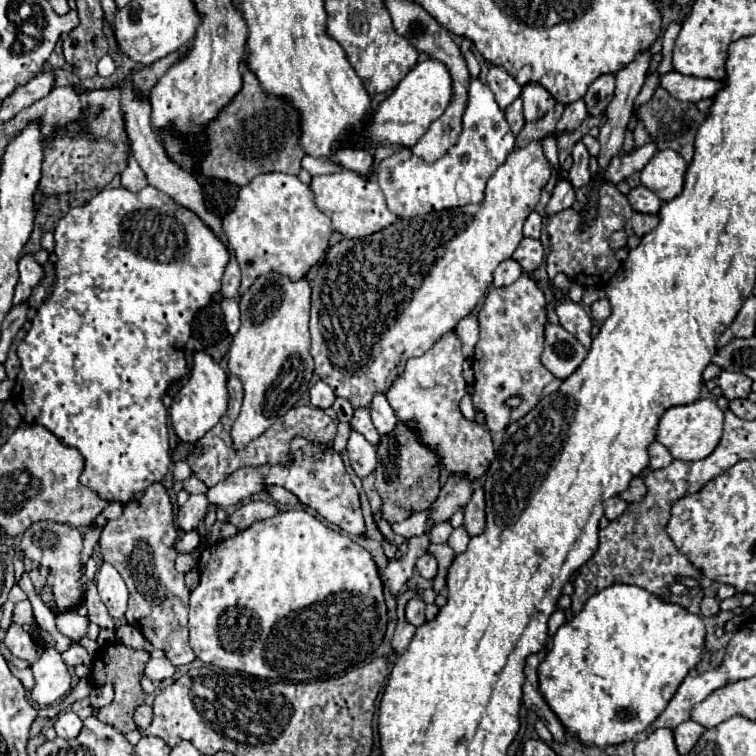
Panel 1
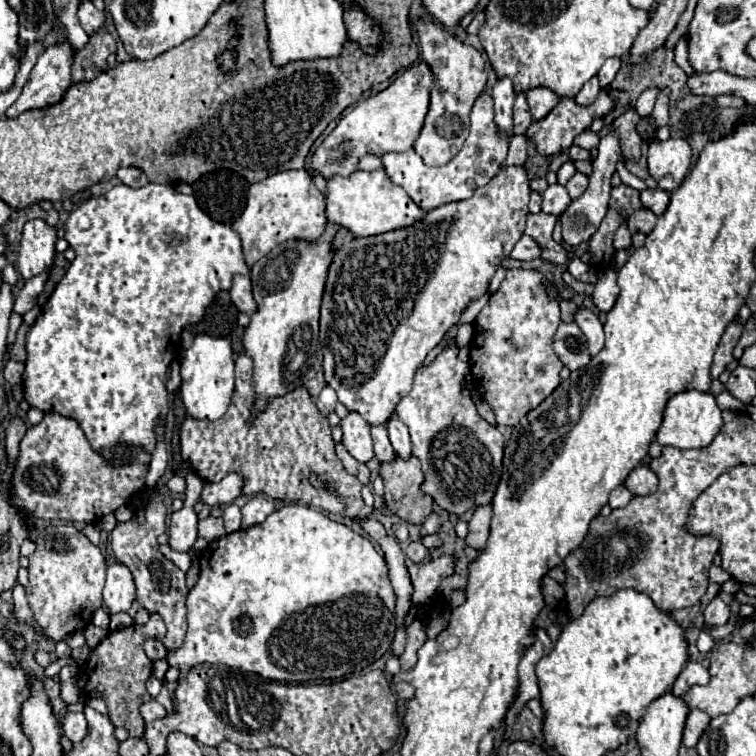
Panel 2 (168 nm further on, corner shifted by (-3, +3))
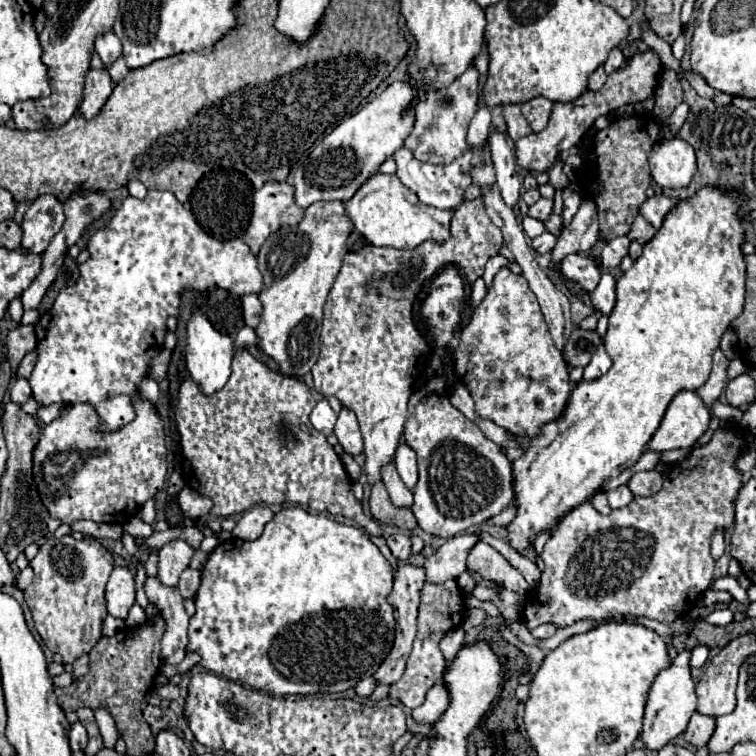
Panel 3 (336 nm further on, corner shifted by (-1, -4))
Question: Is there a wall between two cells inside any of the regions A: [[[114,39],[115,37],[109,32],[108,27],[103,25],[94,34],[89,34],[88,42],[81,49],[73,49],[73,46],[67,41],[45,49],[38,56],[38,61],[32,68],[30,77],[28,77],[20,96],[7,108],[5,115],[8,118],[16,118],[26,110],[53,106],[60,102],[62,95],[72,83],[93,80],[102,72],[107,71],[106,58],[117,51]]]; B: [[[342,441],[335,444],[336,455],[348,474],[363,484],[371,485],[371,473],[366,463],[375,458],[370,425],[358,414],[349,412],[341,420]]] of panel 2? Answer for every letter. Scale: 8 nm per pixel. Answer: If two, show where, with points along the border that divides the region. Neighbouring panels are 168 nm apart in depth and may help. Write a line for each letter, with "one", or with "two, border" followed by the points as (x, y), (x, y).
A: two, border (73, 49), (70, 65), (70, 78), (73, 82)
B: two, border (341, 441), (352, 455), (365, 464)

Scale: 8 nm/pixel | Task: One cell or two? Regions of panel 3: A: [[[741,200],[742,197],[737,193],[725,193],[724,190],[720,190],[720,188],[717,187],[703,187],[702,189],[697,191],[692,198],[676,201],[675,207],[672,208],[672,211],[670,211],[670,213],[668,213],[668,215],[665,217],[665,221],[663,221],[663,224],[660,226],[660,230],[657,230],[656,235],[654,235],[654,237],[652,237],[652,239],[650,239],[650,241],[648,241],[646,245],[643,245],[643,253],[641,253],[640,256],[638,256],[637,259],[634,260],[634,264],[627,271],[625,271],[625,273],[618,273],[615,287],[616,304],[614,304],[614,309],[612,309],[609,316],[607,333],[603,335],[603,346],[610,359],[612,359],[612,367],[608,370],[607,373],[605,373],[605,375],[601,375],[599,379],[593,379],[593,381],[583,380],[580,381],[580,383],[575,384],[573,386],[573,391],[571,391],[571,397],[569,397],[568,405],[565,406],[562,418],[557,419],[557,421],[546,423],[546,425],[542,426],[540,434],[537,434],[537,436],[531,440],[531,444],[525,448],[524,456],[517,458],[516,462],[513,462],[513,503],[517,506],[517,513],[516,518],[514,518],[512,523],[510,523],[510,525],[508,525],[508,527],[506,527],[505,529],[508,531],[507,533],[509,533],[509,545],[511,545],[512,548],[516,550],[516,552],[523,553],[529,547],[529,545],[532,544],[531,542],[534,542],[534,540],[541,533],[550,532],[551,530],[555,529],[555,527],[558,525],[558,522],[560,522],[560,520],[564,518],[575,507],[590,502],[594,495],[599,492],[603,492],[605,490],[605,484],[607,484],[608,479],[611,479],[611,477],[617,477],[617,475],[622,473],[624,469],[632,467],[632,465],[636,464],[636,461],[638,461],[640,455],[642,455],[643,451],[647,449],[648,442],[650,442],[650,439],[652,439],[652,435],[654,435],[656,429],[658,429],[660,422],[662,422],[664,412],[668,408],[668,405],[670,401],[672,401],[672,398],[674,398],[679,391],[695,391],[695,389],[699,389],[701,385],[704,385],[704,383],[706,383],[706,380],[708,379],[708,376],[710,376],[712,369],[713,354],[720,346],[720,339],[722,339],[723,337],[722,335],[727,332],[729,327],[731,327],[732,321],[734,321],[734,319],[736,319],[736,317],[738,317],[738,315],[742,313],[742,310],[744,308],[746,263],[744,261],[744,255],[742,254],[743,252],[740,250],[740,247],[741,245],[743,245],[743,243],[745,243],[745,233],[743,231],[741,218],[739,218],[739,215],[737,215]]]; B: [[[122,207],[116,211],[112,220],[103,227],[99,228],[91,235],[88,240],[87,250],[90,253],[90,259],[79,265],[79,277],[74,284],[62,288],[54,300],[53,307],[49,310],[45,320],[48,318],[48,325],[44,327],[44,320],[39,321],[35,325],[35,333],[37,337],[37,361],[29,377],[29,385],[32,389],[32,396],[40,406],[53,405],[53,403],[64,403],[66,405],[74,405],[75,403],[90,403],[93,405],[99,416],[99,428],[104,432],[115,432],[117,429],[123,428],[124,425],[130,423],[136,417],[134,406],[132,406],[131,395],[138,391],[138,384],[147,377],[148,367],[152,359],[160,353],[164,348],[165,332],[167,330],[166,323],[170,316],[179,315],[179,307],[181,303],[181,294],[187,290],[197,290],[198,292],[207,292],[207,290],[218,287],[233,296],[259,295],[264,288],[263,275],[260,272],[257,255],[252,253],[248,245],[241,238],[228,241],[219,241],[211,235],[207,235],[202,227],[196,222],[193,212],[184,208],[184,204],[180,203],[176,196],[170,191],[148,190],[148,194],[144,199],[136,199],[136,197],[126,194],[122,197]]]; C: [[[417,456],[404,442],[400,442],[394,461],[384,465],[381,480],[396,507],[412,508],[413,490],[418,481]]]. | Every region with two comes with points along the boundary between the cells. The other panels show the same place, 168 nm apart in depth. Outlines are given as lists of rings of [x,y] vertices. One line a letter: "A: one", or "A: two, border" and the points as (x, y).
A: one
B: one
C: two, border (394, 462), (399, 478), (412, 490)

